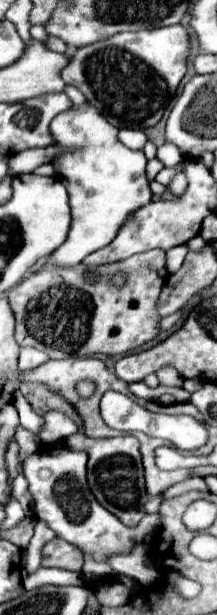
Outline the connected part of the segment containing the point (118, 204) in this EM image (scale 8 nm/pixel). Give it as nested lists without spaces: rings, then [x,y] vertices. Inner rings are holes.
[[[91,103],[63,111],[51,121],[51,133],[57,141],[57,145],[69,149],[65,155],[59,155],[53,161],[53,165],[57,167],[57,177],[63,181],[63,185],[67,185],[67,193],[71,197],[71,225],[69,225],[69,233],[67,233],[65,243],[47,259],[47,263],[55,263],[55,265],[81,263],[93,251],[109,245],[115,239],[115,233],[119,231],[123,221],[135,209],[139,209],[151,201],[153,193],[151,193],[149,181],[145,177],[147,159],[145,159],[143,151],[133,151],[133,149],[121,145],[117,141],[117,131],[119,129],[115,129],[101,113],[97,113],[97,109]]]

